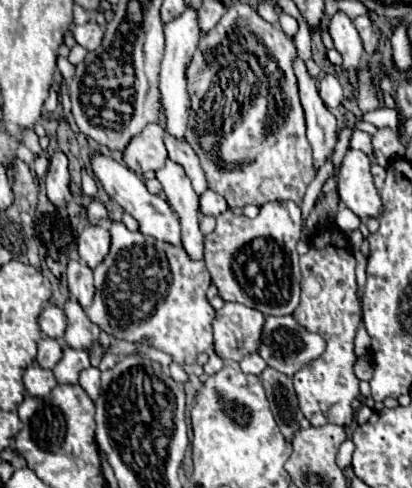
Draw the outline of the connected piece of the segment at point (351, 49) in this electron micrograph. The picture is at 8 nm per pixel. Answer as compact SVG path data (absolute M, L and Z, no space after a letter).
M336 13L330 19L330 35L334 41L336 51L342 55L342 65L340 71L358 71L364 49L362 49L362 39L352 25L352 21L344 13Z

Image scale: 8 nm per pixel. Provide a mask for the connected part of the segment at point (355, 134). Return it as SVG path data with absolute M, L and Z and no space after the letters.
M352 127L352 135L350 135L350 143L348 143L348 149L360 149L364 151L368 157L374 157L372 155L372 143L370 143L370 135Z

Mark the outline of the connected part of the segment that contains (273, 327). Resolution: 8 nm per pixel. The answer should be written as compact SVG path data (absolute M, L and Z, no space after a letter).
M284 315L284 317L266 317L266 323L264 323L264 329L262 329L262 335L260 335L258 355L272 369L292 377L304 365L308 365L316 357L320 357L324 353L324 349L326 349L324 337L320 337L318 333L308 333L308 329L304 329L292 315Z

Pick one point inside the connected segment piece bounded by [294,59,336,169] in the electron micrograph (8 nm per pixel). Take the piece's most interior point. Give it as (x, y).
(321, 124)

